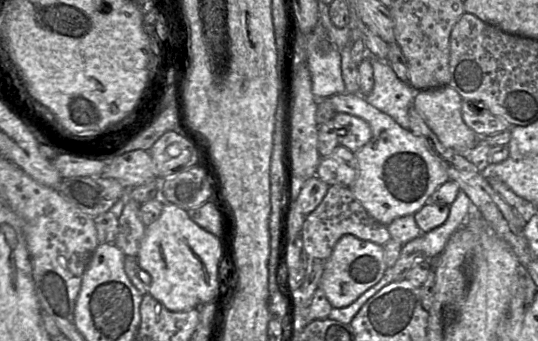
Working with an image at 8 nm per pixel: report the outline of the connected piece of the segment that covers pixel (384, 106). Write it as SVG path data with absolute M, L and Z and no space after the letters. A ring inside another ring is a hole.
M370 57L370 61L371 61L371 64L372 64L372 67L373 67L373 77L374 77L374 85L373 85L373 88L371 90L371 92L367 95L363 95L363 94L360 94L365 100L366 102L368 102L369 104L371 104L372 106L374 106L375 108L377 108L378 110L380 110L381 112L389 115L397 124L399 124L402 128L404 129L409 129L409 119L408 119L408 110L410 107L413 106L413 101L414 101L414 97L416 95L416 91L421 91L421 90L415 90L409 83L405 83L405 82L402 82L395 74L395 72L393 71L392 67L390 66L390 64L387 62L387 61L382 61L380 59L377 59L377 58L373 58L373 57Z

